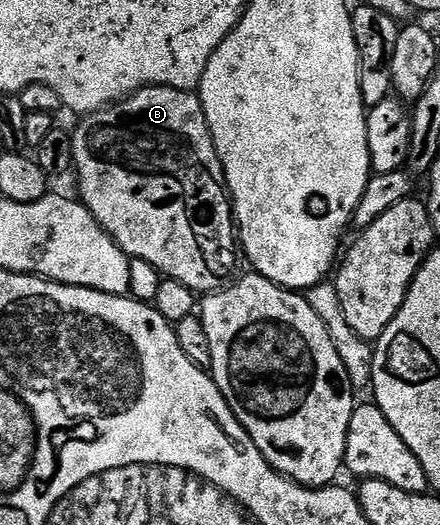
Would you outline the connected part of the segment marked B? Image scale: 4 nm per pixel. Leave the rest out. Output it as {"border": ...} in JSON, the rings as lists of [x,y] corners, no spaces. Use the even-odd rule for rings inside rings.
{"border":[[[141,87],[133,95],[126,96],[122,102],[101,107],[90,115],[81,116],[77,122],[78,128],[73,128],[72,131],[74,140],[72,145],[72,153],[74,154],[72,171],[75,176],[78,174],[79,193],[77,192],[77,194],[80,196],[80,202],[92,213],[92,217],[96,217],[98,224],[114,238],[118,248],[125,255],[129,255],[131,259],[148,261],[148,265],[155,267],[159,275],[180,281],[196,293],[223,291],[224,288],[235,282],[236,276],[239,274],[240,235],[236,230],[234,208],[226,186],[226,174],[222,171],[222,162],[206,120],[201,98],[193,91],[181,91],[171,87]]]}

